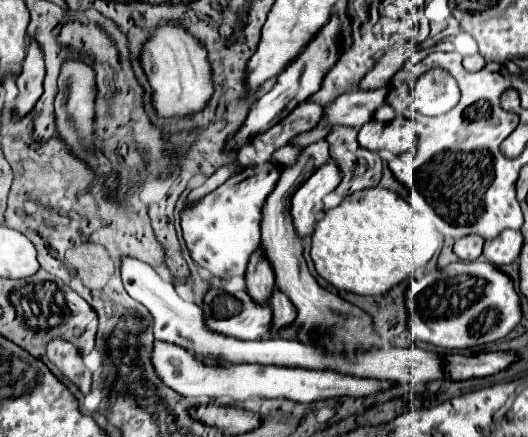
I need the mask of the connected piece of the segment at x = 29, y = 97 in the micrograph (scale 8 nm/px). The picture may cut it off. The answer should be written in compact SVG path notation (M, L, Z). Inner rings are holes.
M32 39L28 55L24 59L22 65L22 73L16 79L18 85L18 117L24 117L34 103L38 101L38 97L42 95L42 81L46 75L46 67L44 67L44 53L40 49L40 45Z

